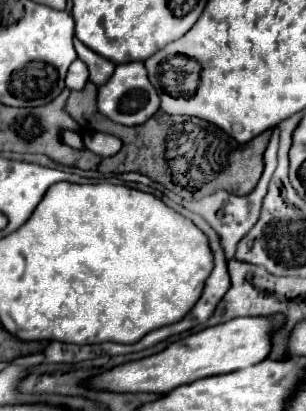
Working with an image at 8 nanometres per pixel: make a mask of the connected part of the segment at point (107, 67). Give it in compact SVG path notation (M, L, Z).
M74 39L74 47L76 47L78 57L80 57L80 59L88 65L88 69L90 69L90 81L92 81L94 85L98 85L98 87L104 85L104 83L112 77L116 65L114 65L112 61L100 57L100 55L94 53L92 49L88 49L88 47L86 47L84 43L80 43L78 39Z

